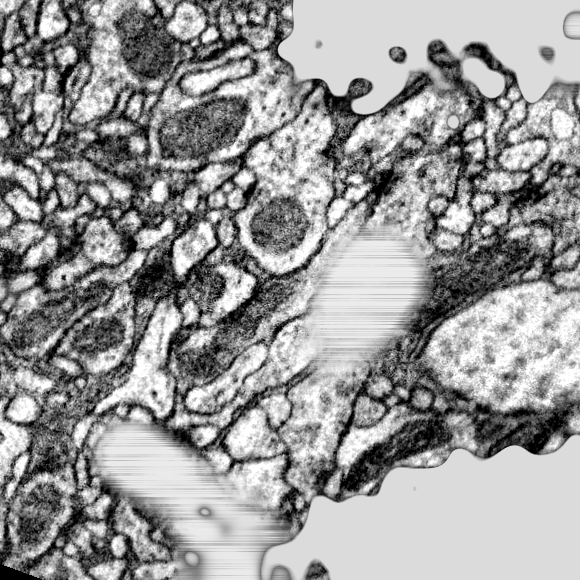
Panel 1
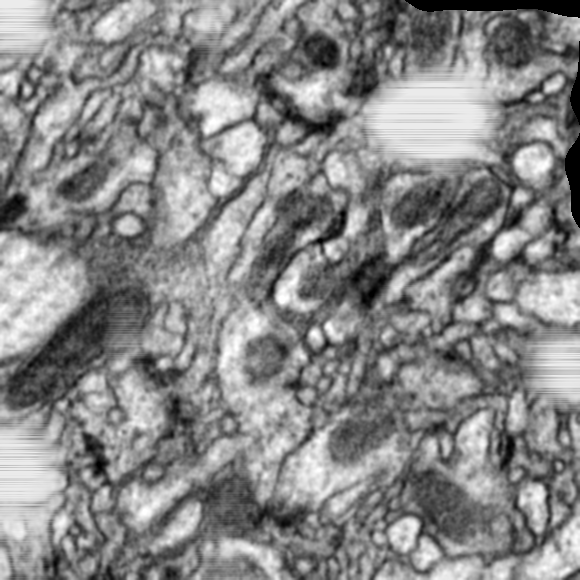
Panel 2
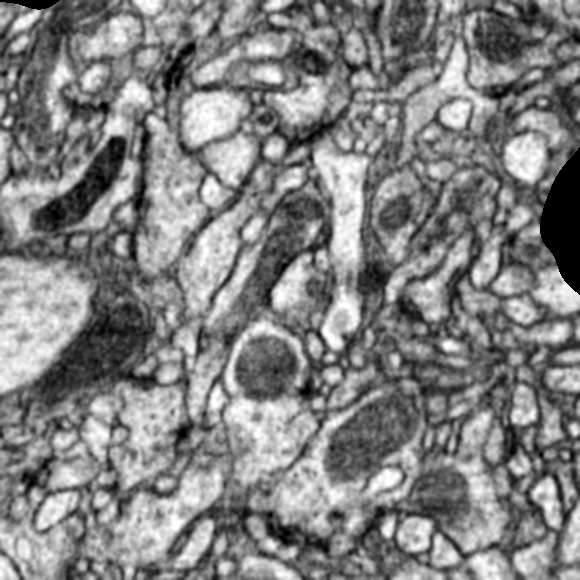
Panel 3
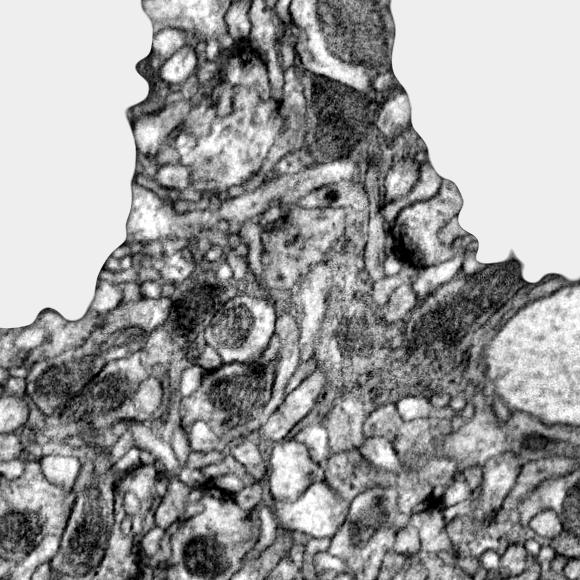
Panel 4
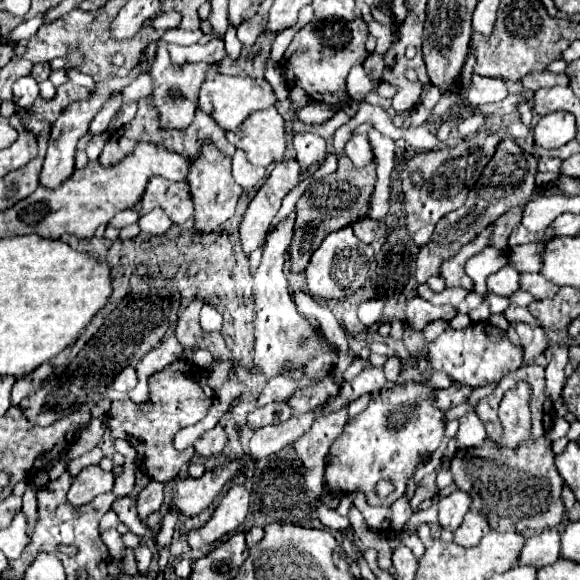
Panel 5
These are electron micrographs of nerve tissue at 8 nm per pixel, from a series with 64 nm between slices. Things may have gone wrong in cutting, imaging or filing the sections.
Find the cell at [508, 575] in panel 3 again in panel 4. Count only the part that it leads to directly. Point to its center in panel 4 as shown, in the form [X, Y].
[197, 3]

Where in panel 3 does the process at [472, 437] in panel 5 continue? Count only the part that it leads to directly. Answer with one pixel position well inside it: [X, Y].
[444, 430]

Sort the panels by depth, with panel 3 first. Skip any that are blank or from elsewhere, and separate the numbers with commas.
3, 1, 2, 5, 4

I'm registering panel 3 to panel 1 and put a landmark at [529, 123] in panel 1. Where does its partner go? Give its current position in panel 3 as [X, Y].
[58, 541]

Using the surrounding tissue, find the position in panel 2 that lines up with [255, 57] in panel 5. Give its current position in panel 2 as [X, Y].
[236, 68]

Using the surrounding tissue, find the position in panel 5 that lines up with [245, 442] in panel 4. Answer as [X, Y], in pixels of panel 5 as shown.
[311, 154]

